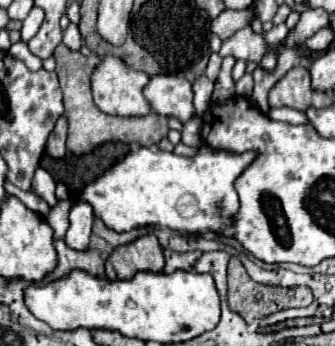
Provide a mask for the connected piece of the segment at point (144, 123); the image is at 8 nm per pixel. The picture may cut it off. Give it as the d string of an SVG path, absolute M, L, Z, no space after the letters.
M59 45L55 49L55 61L57 61L57 77L59 77L59 85L63 91L63 103L67 105L67 123L69 123L69 135L67 135L67 149L73 155L85 155L91 153L93 149L97 149L103 143L109 141L121 141L121 143L139 143L141 147L149 147L149 145L157 145L161 139L167 137L169 127L167 127L167 119L159 117L157 113L149 113L147 117L111 117L105 115L103 111L99 111L99 107L93 103L91 97L91 75L93 71L99 67L101 59L97 55L89 55L83 57L81 53L71 53L65 45Z

